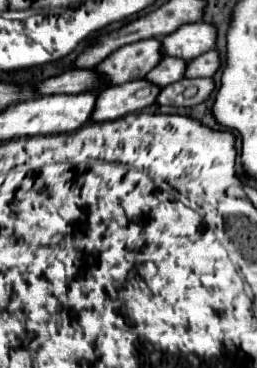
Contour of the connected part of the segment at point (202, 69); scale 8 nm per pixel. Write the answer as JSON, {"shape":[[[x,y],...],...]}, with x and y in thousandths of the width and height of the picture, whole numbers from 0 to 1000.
{"shape":[[[813,136],[774,158],[728,168],[720,212],[821,212],[844,196],[844,185],[852,185],[852,147],[837,136]]]}

